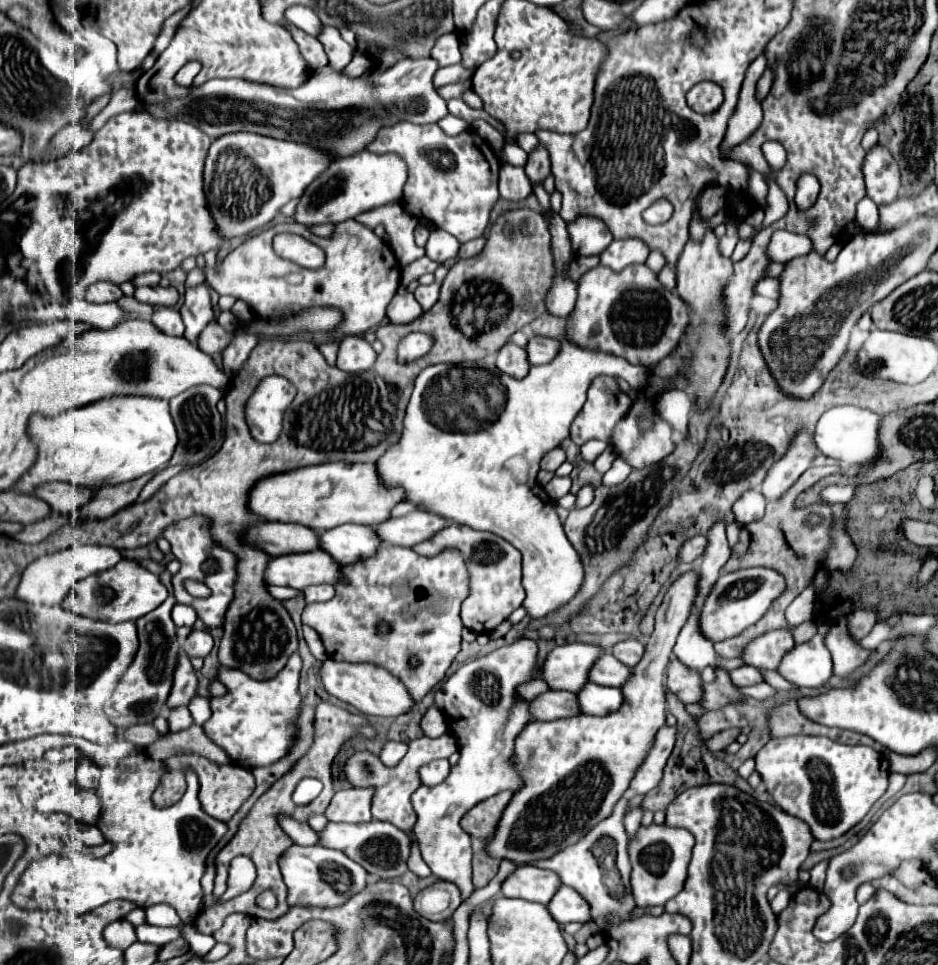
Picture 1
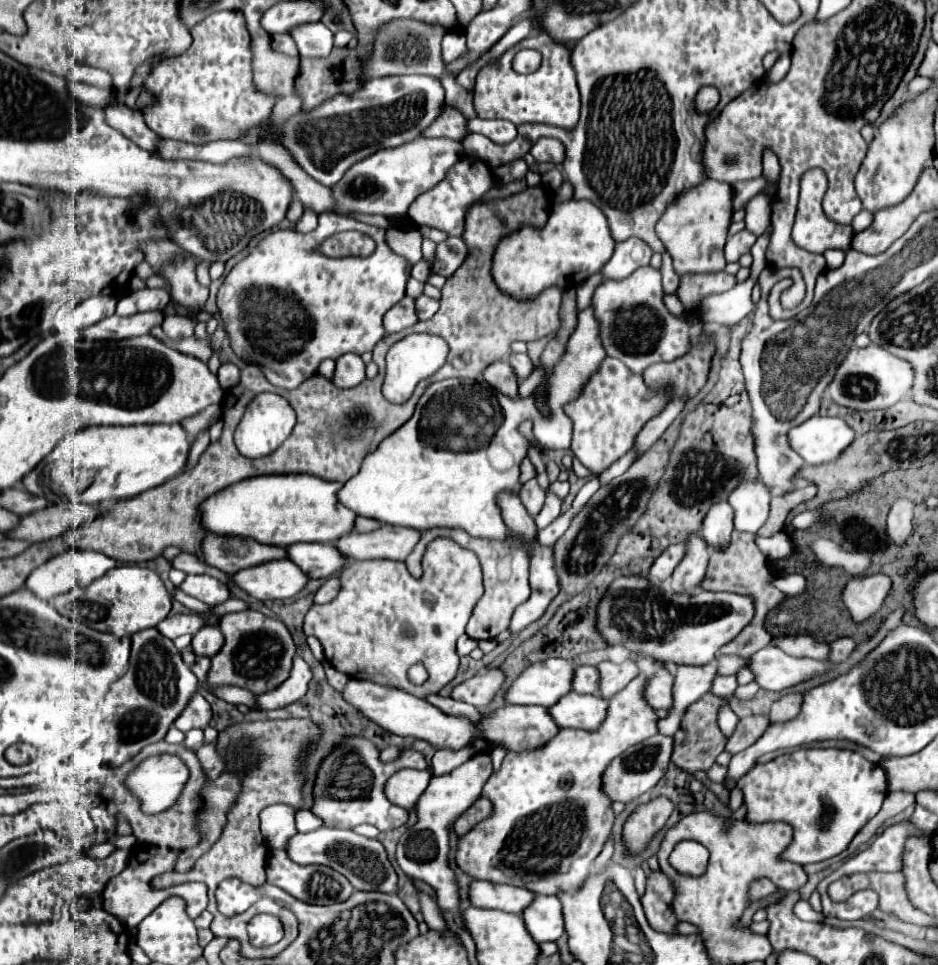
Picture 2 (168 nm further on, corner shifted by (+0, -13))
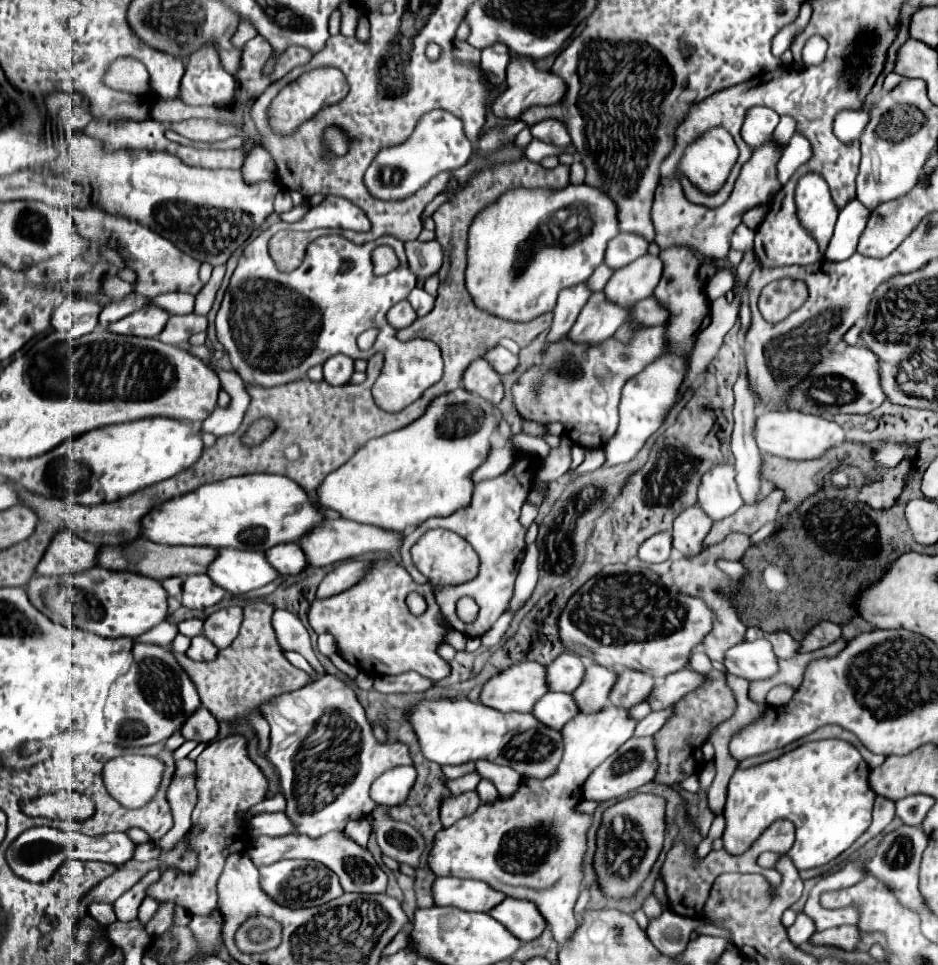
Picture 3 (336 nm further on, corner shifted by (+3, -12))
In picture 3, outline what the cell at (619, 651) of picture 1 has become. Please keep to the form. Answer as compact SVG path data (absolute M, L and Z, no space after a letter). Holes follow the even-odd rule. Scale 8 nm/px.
M593 664L587 668L583 684L573 692L573 698L583 714L597 712L609 702L609 692L611 686L615 686L615 678L617 672L607 666Z

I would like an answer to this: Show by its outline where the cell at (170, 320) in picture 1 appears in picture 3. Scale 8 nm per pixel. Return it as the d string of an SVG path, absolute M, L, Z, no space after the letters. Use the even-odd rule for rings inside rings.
M185 314L185 316L169 316L167 326L159 334L159 340L173 346L183 346L191 334L197 334L201 330L207 330L207 318L197 314Z

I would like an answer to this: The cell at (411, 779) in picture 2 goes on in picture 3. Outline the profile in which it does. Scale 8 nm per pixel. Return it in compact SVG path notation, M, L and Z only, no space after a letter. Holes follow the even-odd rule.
M413 766L391 768L373 782L371 798L387 808L399 806L399 802L405 802L407 794L411 794L411 784L415 784Z

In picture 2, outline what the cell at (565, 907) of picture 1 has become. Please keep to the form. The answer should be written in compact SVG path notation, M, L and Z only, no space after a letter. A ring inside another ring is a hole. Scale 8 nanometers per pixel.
M536 895L534 901L522 911L522 919L536 943L556 941L564 933L562 903L556 897Z

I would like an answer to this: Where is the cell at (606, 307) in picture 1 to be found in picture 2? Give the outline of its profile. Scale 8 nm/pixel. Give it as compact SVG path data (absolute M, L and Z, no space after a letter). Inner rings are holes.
M650 265L636 269L626 279L606 279L594 293L592 307L600 321L604 347L610 357L620 359L634 373L642 373L660 361L674 361L690 347L690 325L680 317L668 315L662 297L660 271ZM624 311L638 311L638 315L622 315Z

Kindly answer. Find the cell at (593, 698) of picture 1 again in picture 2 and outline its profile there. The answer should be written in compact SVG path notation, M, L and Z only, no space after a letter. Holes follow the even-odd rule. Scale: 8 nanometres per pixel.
M566 693L556 705L550 709L552 719L558 727L574 727L574 729L598 729L606 715L606 701L598 695L578 695Z

